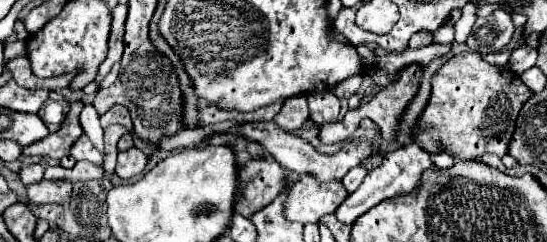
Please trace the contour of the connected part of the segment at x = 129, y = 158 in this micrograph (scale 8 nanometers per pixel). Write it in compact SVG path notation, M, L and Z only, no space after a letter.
M130 147L128 151L118 153L118 163L116 163L116 175L120 179L134 179L138 177L148 163L148 155L140 151L138 147Z

